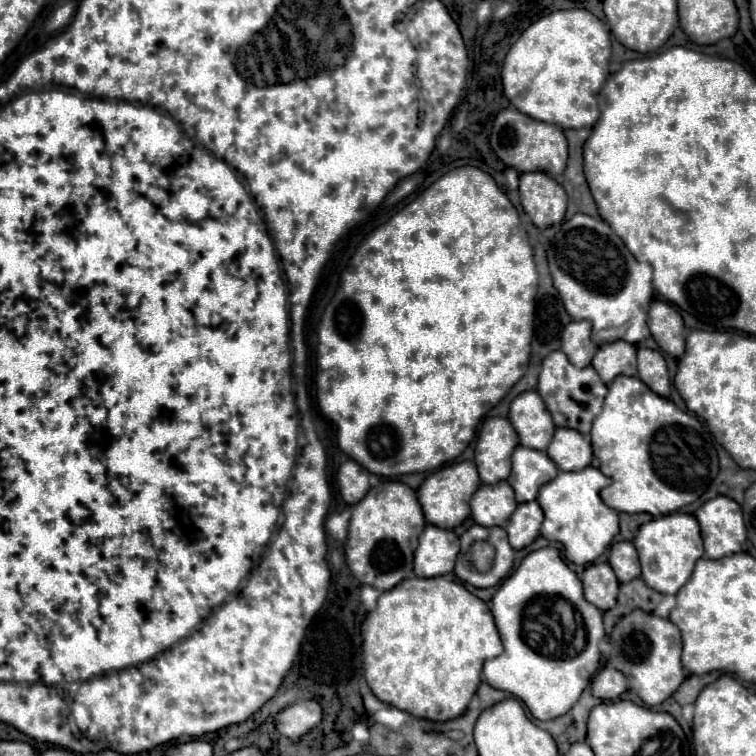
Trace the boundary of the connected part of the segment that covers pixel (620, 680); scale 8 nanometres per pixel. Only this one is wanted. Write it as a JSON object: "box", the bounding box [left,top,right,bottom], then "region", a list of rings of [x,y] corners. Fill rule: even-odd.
{"box":[591,667,627,701],"region":[[[603,667],[593,677],[591,687],[595,697],[603,701],[611,701],[611,699],[619,699],[619,695],[627,689],[627,681],[625,675],[621,675],[621,671],[617,671],[615,667]]]}

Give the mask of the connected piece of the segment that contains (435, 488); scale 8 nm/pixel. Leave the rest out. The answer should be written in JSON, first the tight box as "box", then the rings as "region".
{"box":[417,461,481,529],"region":[[[471,461],[451,463],[431,473],[417,491],[427,523],[433,523],[435,527],[441,527],[441,529],[455,529],[457,525],[461,525],[469,517],[469,499],[479,485],[481,481],[477,475],[477,467]]]}

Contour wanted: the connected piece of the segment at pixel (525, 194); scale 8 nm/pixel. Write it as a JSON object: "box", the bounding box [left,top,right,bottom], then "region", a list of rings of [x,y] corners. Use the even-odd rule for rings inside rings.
{"box":[519,173,567,229],"region":[[[521,173],[519,195],[523,211],[531,217],[533,225],[547,229],[561,223],[567,209],[565,189],[545,173]]]}

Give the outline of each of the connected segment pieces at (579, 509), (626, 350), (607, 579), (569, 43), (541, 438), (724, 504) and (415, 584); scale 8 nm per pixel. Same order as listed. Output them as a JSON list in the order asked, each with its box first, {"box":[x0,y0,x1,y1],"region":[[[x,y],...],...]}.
[{"box":[539,467,619,565],"region":[[[585,467],[581,471],[565,473],[561,471],[557,479],[545,483],[539,491],[539,505],[545,513],[545,521],[541,525],[541,535],[549,541],[563,545],[563,555],[567,561],[577,565],[593,563],[611,543],[611,539],[619,533],[619,517],[617,511],[609,509],[601,497],[599,491],[611,483],[609,477],[605,477],[595,467]]]},{"box":[593,341,637,383],"region":[[[625,341],[601,345],[593,357],[593,367],[605,383],[611,383],[619,375],[637,375],[637,347]]]},{"box":[583,563,619,611],"region":[[[593,563],[585,569],[583,577],[583,591],[585,599],[595,605],[601,611],[613,609],[617,603],[617,593],[619,593],[619,581],[613,575],[613,569],[609,563]]]},{"box":[501,9,611,129],"region":[[[587,9],[553,11],[511,45],[501,79],[505,97],[531,119],[541,119],[562,129],[591,128],[599,119],[597,93],[609,75],[611,37],[603,23]]]},{"box":[509,391,555,451],"region":[[[525,391],[513,399],[509,421],[523,447],[545,451],[555,433],[555,423],[537,391]]]},{"box":[695,495,747,559],"region":[[[725,495],[709,499],[699,507],[695,517],[701,525],[705,555],[709,559],[721,559],[743,549],[747,531],[741,507],[733,499]]]},{"box":[360,577,503,721],"region":[[[445,577],[405,579],[397,587],[383,591],[375,611],[367,613],[360,631],[363,635],[365,679],[377,699],[419,719],[431,721],[449,721],[459,717],[481,683],[483,663],[487,657],[497,657],[503,651],[489,607],[461,583]]]}]

